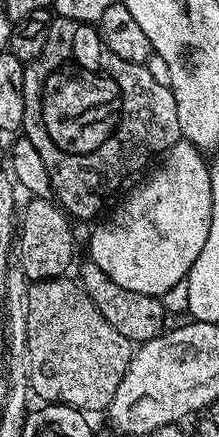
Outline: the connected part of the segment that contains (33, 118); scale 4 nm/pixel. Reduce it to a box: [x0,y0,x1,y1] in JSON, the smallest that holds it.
[22,17,184,214]

